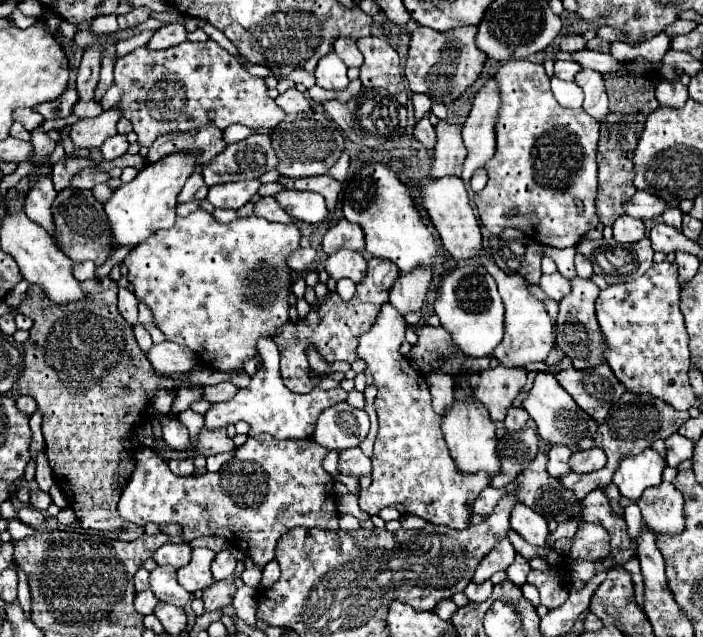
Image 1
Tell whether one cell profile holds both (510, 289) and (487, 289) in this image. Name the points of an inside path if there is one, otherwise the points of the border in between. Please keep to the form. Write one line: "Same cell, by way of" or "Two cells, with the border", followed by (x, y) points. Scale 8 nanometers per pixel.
Two cells, with the border (477, 260), (483, 263), (487, 271), (495, 278), (498, 292), (505, 308), (503, 340), (495, 347), (492, 356)

